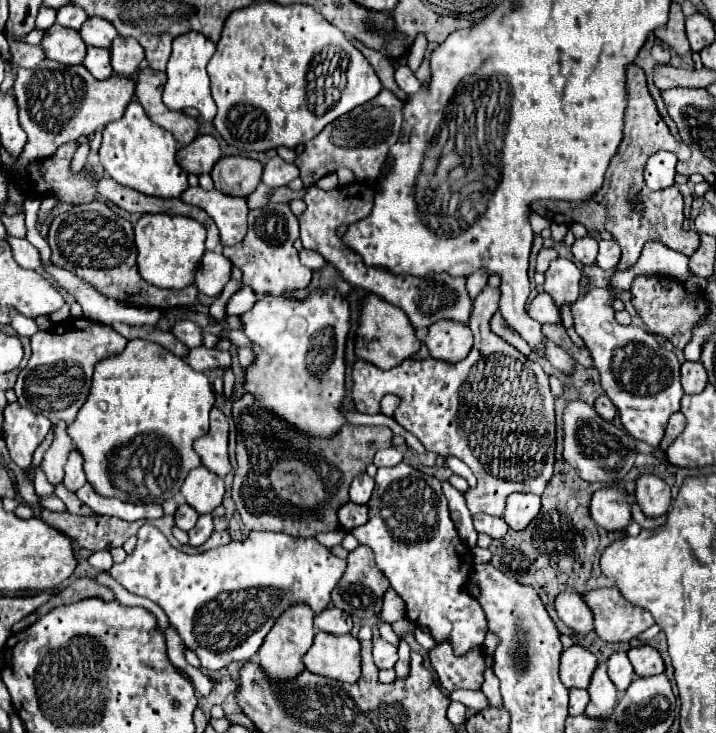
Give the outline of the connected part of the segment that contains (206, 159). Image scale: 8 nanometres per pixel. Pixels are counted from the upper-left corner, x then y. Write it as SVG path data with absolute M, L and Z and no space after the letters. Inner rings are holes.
M197 136L191 144L179 148L177 152L177 164L193 174L211 172L219 158L221 158L219 142L213 136Z

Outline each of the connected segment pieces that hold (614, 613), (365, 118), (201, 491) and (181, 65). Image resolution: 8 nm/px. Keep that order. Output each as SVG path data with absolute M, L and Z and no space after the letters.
M597 588L585 596L595 616L595 632L609 642L627 642L653 626L653 616L627 602L617 588Z
M383 90L375 100L357 106L349 114L333 120L319 136L305 144L303 154L297 156L295 166L301 172L301 180L305 186L315 184L321 176L331 174L339 168L349 168L357 182L375 182L381 166L389 154L389 148L399 140L403 122L403 102L393 96L389 90Z
M205 466L191 470L181 486L183 500L191 508L195 508L197 514L211 514L221 504L223 494L225 494L223 478L209 472Z
M187 32L183 36L177 36L173 42L173 54L167 64L167 84L163 90L163 102L171 110L183 110L183 108L197 108L201 116L211 122L215 118L215 102L209 92L209 76L207 76L207 62L215 54L215 44L207 40L201 32Z

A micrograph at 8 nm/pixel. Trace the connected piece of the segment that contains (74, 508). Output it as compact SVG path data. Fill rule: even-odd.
M63 484L55 486L55 496L59 496L65 502L67 510L73 512L73 514L83 514L83 516L91 516L93 514L93 510L87 508L73 492L67 492L67 488L63 488Z

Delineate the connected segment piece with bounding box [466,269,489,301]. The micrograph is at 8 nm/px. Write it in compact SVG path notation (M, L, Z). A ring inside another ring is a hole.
M479 269L470 277L467 278L466 288L474 301L477 294L484 288L487 284L489 274L485 269Z

